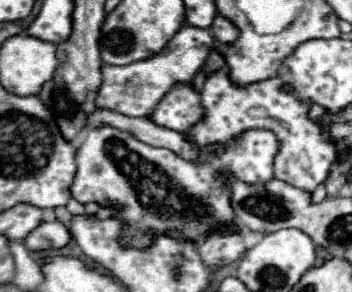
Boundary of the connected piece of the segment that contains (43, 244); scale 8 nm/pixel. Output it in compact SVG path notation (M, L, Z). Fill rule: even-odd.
M41 222L27 238L25 248L29 250L45 250L45 248L61 248L69 242L69 230L61 222Z

